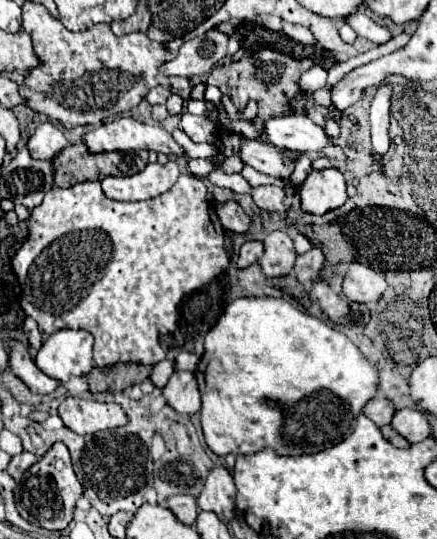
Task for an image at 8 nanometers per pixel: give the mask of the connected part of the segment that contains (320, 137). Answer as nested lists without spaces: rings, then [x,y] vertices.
[[[307,115],[271,117],[265,119],[263,127],[267,139],[279,147],[289,147],[299,153],[325,151],[329,159],[343,159],[341,147],[331,143],[327,133],[319,125],[313,125]]]

